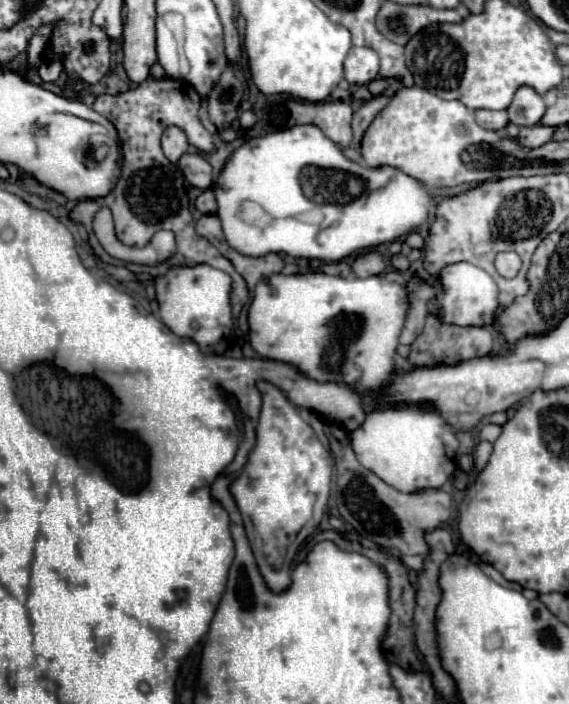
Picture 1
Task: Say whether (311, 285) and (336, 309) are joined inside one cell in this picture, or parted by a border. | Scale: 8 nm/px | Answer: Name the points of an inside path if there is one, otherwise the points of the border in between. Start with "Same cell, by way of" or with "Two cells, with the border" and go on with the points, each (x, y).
Same cell, by way of (308, 294), (325, 311)

